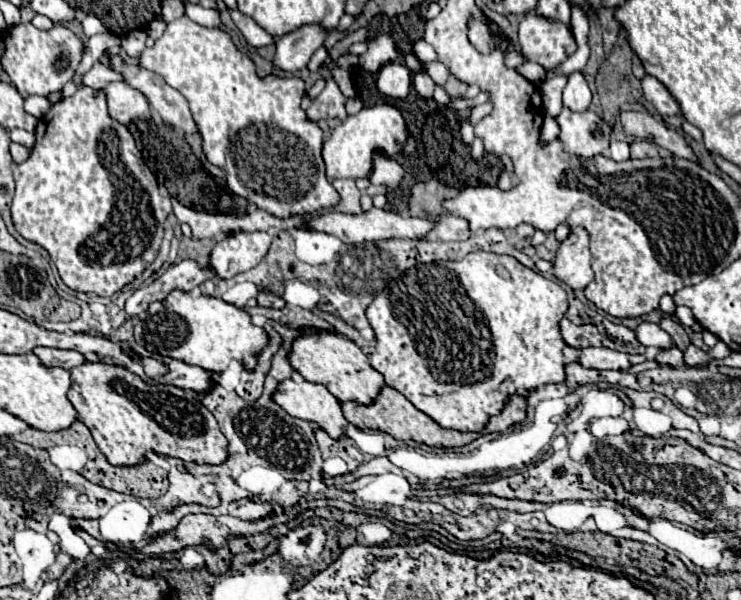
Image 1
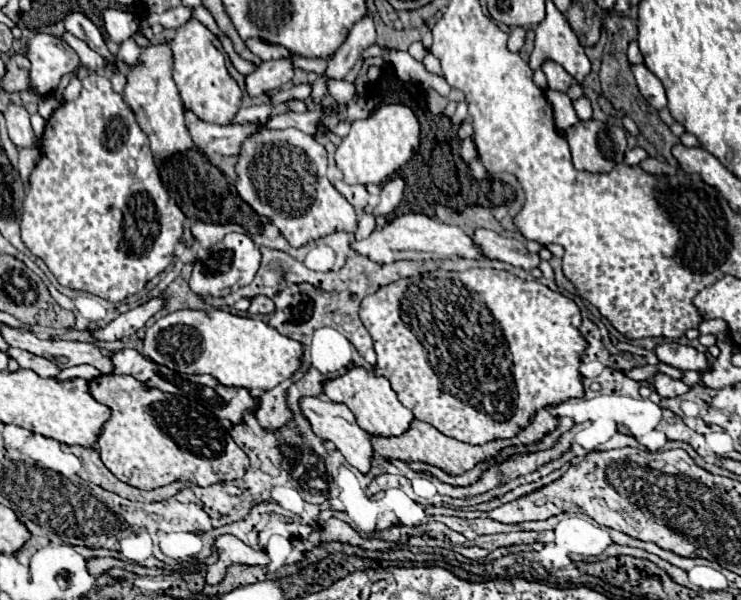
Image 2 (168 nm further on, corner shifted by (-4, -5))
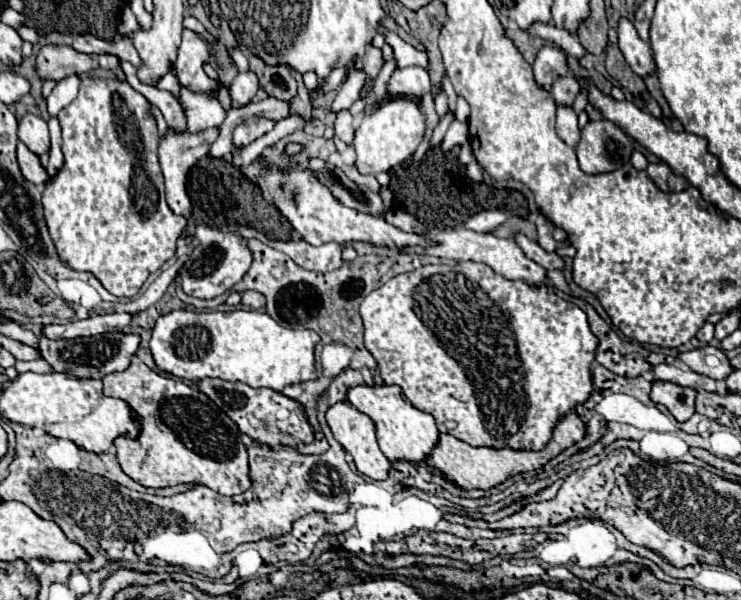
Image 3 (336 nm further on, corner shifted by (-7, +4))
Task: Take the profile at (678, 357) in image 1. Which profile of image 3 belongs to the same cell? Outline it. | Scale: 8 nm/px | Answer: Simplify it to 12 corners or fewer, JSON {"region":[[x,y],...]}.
{"region":[[652,382],[652,402],[680,422],[694,414],[694,388]]}

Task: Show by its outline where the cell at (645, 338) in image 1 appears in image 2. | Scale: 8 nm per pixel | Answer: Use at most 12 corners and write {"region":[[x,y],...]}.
{"region":[[679,343],[655,349],[659,361],[681,371],[709,371],[705,353]]}

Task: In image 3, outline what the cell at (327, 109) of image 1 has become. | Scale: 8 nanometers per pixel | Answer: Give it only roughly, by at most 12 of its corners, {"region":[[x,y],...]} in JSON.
{"region":[[248,118],[234,128],[234,146],[248,146],[274,128],[274,120]]}

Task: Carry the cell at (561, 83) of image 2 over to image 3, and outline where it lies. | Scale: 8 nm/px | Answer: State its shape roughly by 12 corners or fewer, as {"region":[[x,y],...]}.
{"region":[[574,74],[554,82],[550,94],[556,104],[572,106],[580,86]]}

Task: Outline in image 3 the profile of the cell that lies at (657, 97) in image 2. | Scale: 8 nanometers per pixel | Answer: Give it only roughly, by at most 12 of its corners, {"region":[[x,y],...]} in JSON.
{"region":[[626,18],[618,24],[618,46],[640,78],[656,72],[648,42]]}

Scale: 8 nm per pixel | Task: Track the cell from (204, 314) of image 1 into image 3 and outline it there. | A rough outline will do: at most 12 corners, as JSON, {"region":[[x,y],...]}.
{"region":[[172,310],[162,372],[280,392],[316,378],[316,332],[266,312]]}

